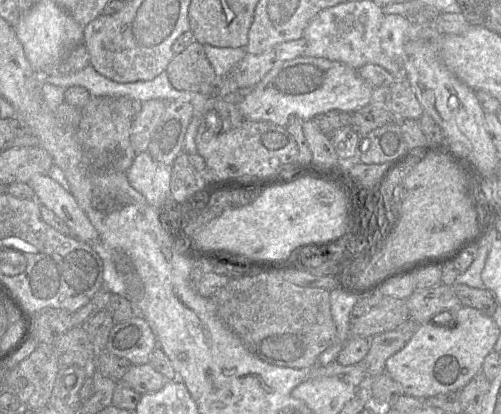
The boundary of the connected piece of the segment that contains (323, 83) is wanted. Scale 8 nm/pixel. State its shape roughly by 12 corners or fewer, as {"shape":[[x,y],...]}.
{"shape":[[322,57],[275,65],[237,105],[248,120],[287,126],[355,112],[373,90]]}

